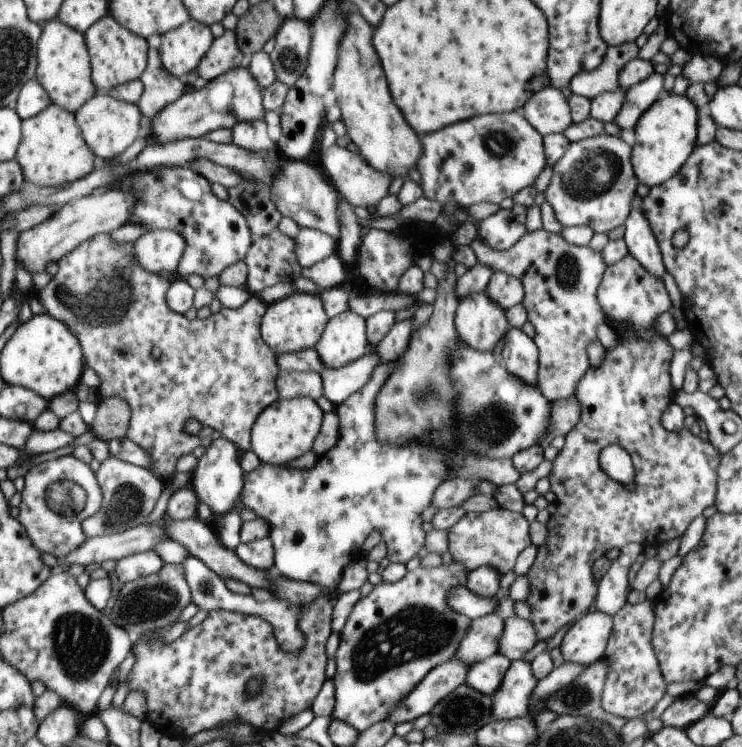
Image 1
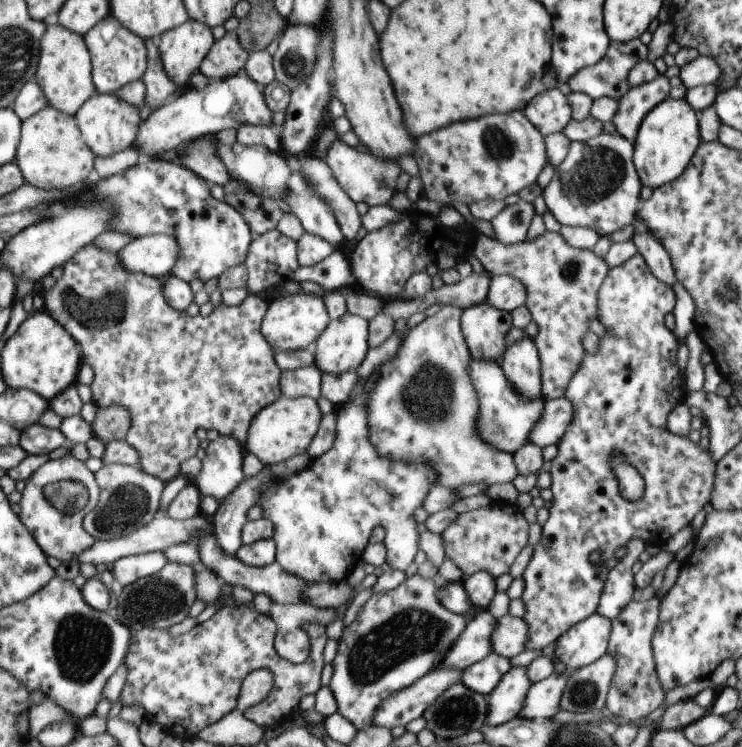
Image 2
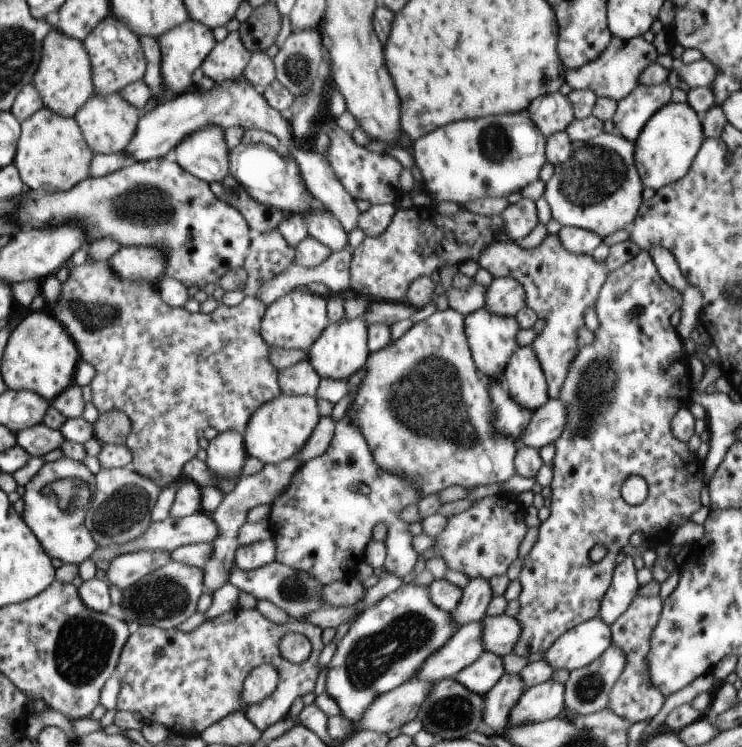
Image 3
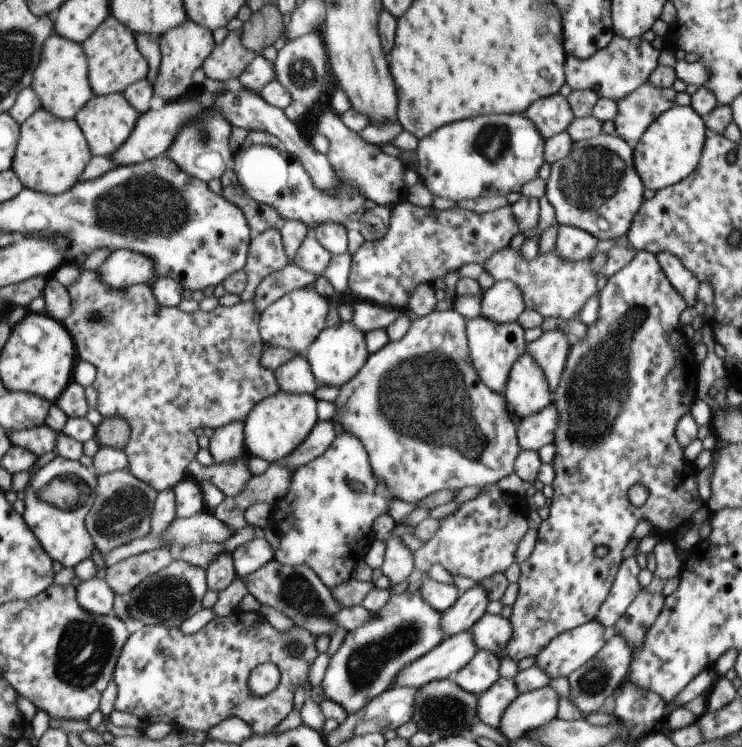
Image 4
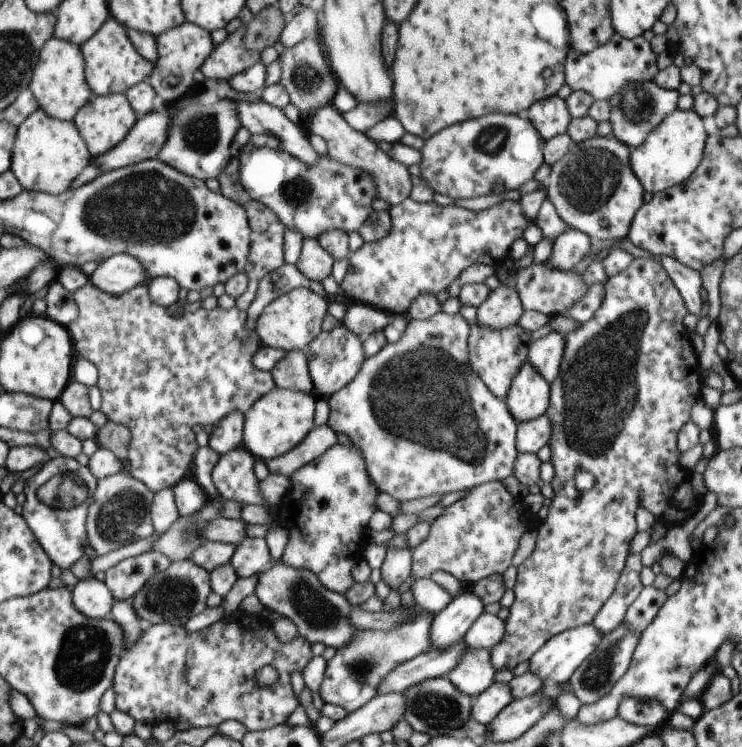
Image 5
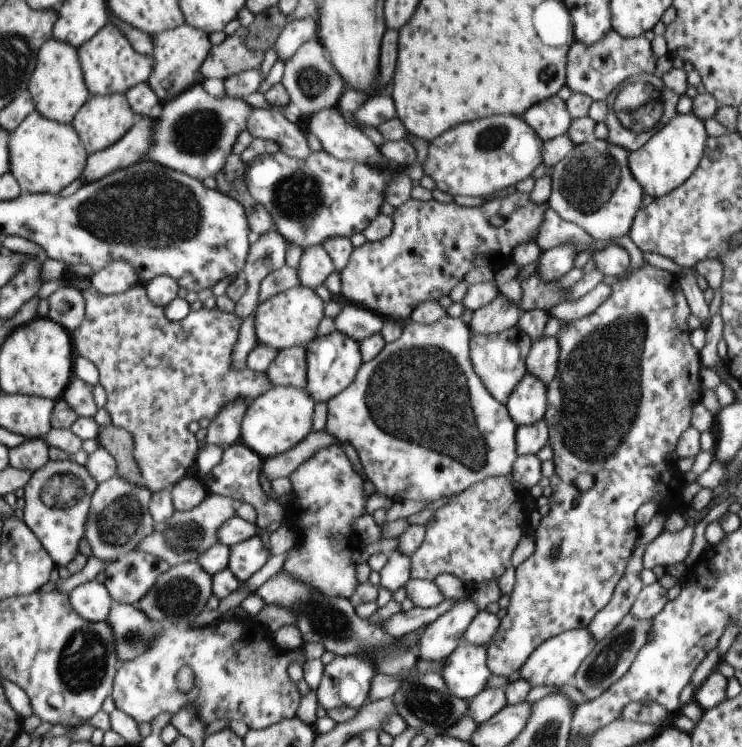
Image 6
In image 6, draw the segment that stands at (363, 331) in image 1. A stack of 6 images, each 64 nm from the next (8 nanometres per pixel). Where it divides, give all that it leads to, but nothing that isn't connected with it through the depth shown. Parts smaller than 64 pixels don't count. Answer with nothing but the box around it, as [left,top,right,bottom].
[305,330,363,403]

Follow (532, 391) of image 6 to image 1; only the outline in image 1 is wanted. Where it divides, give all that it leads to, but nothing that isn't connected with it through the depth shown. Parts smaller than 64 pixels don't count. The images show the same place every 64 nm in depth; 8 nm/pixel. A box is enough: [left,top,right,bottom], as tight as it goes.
[501,327,539,387]

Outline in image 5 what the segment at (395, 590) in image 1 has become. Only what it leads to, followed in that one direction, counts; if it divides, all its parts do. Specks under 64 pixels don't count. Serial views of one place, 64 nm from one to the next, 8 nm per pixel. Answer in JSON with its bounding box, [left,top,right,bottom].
[318,610,434,713]

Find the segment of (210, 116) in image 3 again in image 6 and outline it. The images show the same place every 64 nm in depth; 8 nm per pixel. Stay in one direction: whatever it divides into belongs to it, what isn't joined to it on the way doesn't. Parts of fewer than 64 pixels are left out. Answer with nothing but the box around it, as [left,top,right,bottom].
[80,108,311,183]

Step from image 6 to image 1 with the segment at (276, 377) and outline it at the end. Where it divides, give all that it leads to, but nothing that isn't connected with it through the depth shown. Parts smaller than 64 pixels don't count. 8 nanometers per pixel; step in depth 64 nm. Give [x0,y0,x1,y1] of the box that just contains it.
[275,370,323,401]

